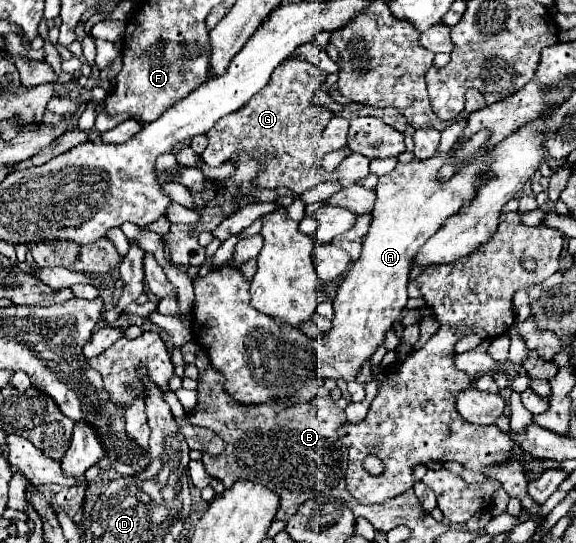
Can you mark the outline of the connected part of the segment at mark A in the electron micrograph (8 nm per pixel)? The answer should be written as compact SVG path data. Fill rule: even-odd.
M479 131L461 147L437 153L425 161L413 159L407 165L397 163L391 173L379 177L369 235L363 239L361 257L351 265L351 271L337 289L333 325L321 339L309 339L301 329L251 307L249 283L233 267L213 269L207 277L195 279L193 335L207 351L211 365L225 375L225 393L235 403L261 405L287 401L291 397L297 397L301 403L311 403L321 389L319 373L323 373L323 381L357 379L363 363L371 361L409 299L407 279L415 251L437 233L445 219L455 215L463 203L471 201L479 189L481 173L489 163L489 151L479 151L485 139L489 139L487 131ZM453 159L459 163L457 175L447 183L439 183L439 167Z

